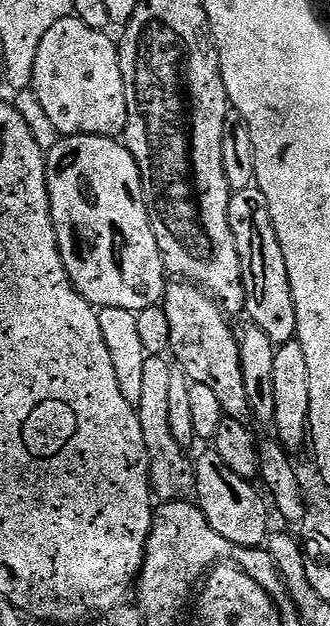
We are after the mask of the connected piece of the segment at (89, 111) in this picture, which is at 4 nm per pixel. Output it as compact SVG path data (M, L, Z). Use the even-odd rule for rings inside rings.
M70 16L59 20L59 24L53 25L47 32L47 36L43 36L43 44L39 46L39 56L35 60L35 72L33 73L33 85L31 87L34 94L37 95L40 103L43 104L43 110L47 112L47 116L51 120L51 124L55 127L58 135L68 136L71 134L98 134L104 138L120 139L121 133L129 126L129 106L131 110L131 94L125 85L125 77L121 71L121 55L119 46L116 41L109 39L110 35L103 30L91 28L83 19L76 16Z

